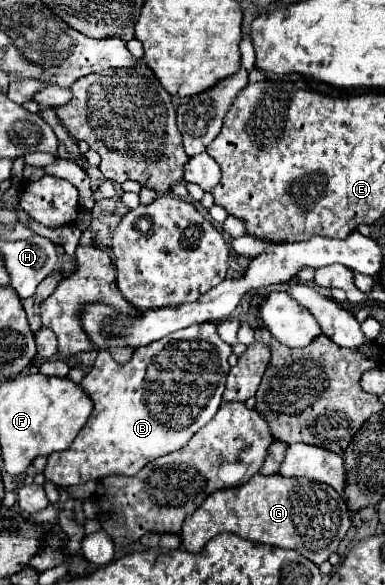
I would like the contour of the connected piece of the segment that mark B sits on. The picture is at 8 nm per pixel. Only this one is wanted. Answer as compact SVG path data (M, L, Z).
M200 323L166 335L148 347L136 349L132 359L124 365L118 365L106 349L100 349L92 371L80 383L84 393L92 399L92 415L68 451L52 453L48 457L44 477L58 487L74 487L110 473L136 475L146 463L184 447L188 439L214 417L222 403L222 393L230 371L230 353L230 345L216 335L216 323Z

